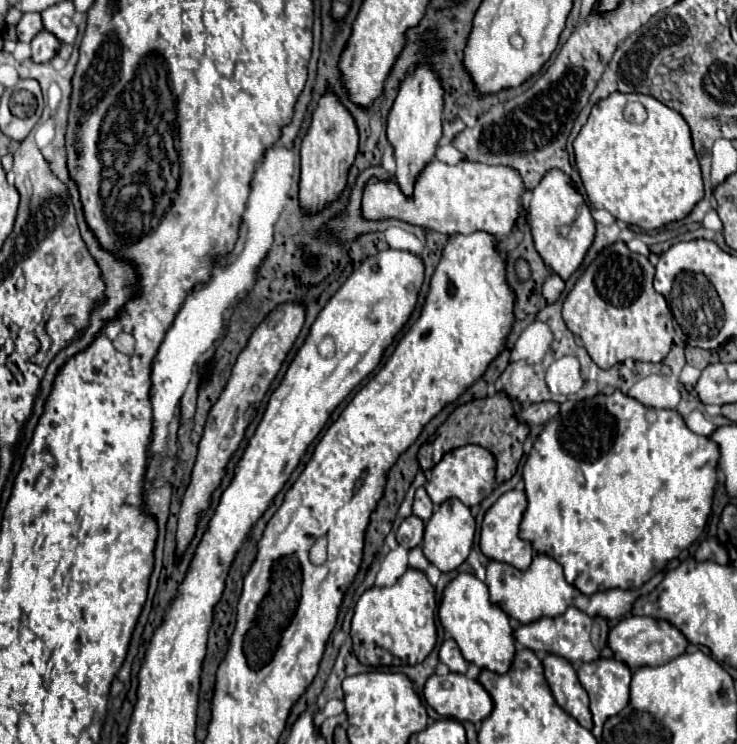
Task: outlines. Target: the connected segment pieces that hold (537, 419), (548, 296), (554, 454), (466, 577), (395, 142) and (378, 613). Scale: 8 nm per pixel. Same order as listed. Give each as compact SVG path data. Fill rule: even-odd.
M537 402L517 410L517 418L527 424L545 424L549 418L557 416L559 404L557 402Z
M551 274L547 280L545 280L545 286L543 286L543 296L547 300L547 304L555 304L563 292L563 280L557 276L557 274Z
M615 390L615 392L611 392L611 394L599 394L599 396L595 396L595 398L589 398L589 400L577 402L577 404L573 406L573 410L571 410L571 412L567 412L567 414L563 414L563 416L557 416L553 422L549 422L549 424L543 428L543 432L537 436L537 440L535 440L535 444L533 444L531 452L527 454L527 460L525 460L525 464L523 464L523 482L525 482L527 510L525 510L523 520L521 520L521 524L519 524L519 538L521 538L521 540L531 542L531 546L533 546L533 550L535 550L535 552L539 552L539 554L547 554L547 556L555 558L555 560L563 566L565 580L567 580L571 586L575 586L577 590L581 590L583 594L595 594L595 592L611 590L611 588L637 590L637 588L639 588L639 586L643 586L649 578L653 578L659 570L663 570L663 566L665 566L669 560L677 558L677 556L681 554L681 550L689 548L689 546L691 546L691 544L693 544L699 536L704 534L705 526L712 511L713 490L715 490L715 484L717 484L717 462L719 462L719 446L717 446L711 438L707 438L707 436L697 436L697 434L693 434L693 432L685 426L685 420L683 420L683 418L681 418L675 410L657 410L657 408L647 408L647 406L643 406L641 402L637 402L635 398L629 398L629 396L625 396L623 392L619 392L619 390Z
M461 572L445 586L439 606L439 622L445 628L445 632L451 634L451 638L457 642L467 662L497 674L505 674L509 670L511 660L515 656L515 638L511 638L513 630L511 620L499 606L491 604L487 586L475 574Z
M419 64L417 70L401 82L399 94L387 118L387 140L395 150L395 162L397 162L395 182L409 200L413 198L415 180L419 178L423 168L435 158L435 148L441 138L441 114L443 114L443 90L439 90L439 82L435 82L435 74L427 70L427 64Z
M407 570L393 586L369 588L357 602L351 638L353 650L365 666L401 666L421 664L437 642L435 628L435 588L419 570Z

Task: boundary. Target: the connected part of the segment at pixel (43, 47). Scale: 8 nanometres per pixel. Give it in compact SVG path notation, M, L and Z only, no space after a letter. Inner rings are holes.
M41 30L33 40L31 40L31 50L33 50L33 56L31 60L33 62L49 62L57 50L59 50L61 42L49 32L49 30Z

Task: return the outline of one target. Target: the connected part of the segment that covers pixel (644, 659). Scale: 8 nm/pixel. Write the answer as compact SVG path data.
M627 616L609 630L607 644L613 650L615 660L619 660L619 662L627 664L631 670L635 670L639 666L667 664L671 658L685 654L685 648L689 642L667 620L655 620L655 618L647 618L647 616Z

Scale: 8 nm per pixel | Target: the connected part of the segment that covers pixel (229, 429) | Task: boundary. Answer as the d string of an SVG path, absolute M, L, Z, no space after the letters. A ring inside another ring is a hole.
M283 304L283 306L275 308L251 334L245 350L239 354L235 366L233 366L233 372L231 372L231 378L229 378L225 390L221 392L219 400L213 404L207 424L205 424L203 438L199 442L199 454L197 454L197 460L195 460L195 466L191 472L191 482L187 486L187 492L181 502L181 510L179 510L177 546L175 546L175 556L179 562L195 536L195 530L197 530L199 520L203 518L203 512L211 506L211 496L225 476L229 458L237 452L249 422L255 418L255 412L257 412L261 400L265 398L273 378L281 370L281 362L287 358L295 338L299 336L303 320L305 320L303 306Z

